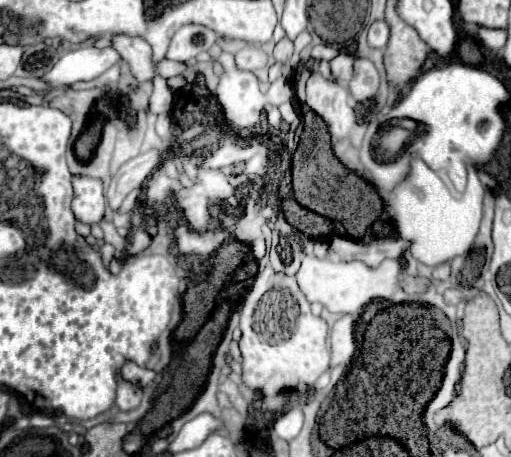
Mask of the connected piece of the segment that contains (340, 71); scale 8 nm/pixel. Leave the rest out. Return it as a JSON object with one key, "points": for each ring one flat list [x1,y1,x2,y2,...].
{"points":[[340,53,336,59,330,61,330,67,332,67,332,73,334,73,336,79,350,81,352,75,354,75,354,57]]}

